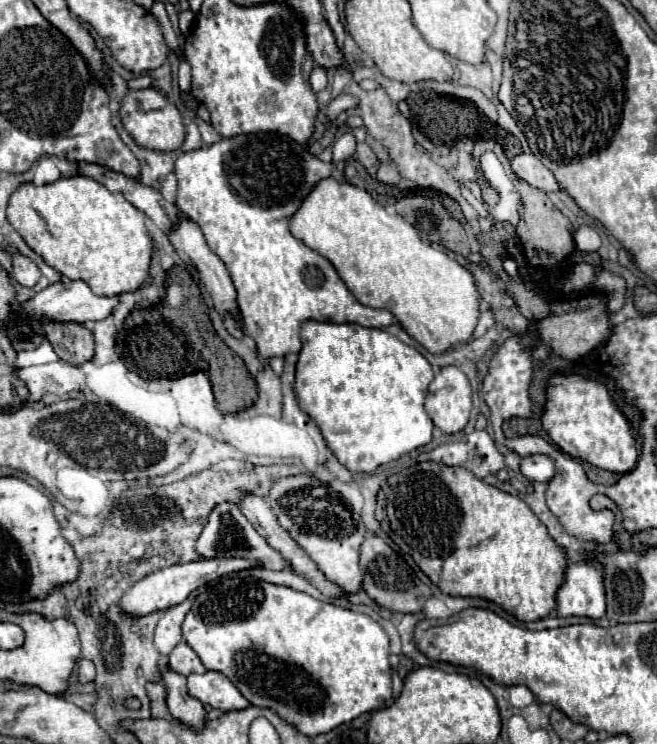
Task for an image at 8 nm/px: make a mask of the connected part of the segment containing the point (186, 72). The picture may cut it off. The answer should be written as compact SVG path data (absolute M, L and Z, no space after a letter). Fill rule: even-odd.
M182 61L178 67L178 84L181 91L190 91L191 78L191 66L186 61Z

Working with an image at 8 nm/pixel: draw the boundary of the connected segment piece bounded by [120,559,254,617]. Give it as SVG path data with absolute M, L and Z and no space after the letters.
M212 559L212 561L194 561L194 563L184 563L184 565L172 565L172 567L160 569L148 577L144 577L136 585L132 585L132 589L122 597L120 605L122 605L124 613L132 613L136 617L148 615L156 609L168 609L172 605L178 605L192 591L196 591L198 587L202 587L218 577L224 577L224 575L230 575L230 573L236 573L242 569L250 569L250 567L254 567L254 563L248 559Z

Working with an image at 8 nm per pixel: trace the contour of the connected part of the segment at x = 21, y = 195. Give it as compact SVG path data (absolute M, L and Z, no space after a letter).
M76 175L42 187L32 183L22 185L8 201L8 221L22 235L28 247L34 249L50 267L68 279L84 281L96 295L114 297L124 291L136 291L148 281L148 267L154 245L148 235L144 215L132 203L128 203L122 193L112 195L90 177Z

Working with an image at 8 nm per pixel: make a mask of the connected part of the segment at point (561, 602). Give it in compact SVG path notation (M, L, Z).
M570 563L566 581L556 595L558 617L590 617L606 615L606 589L600 569L588 563Z

